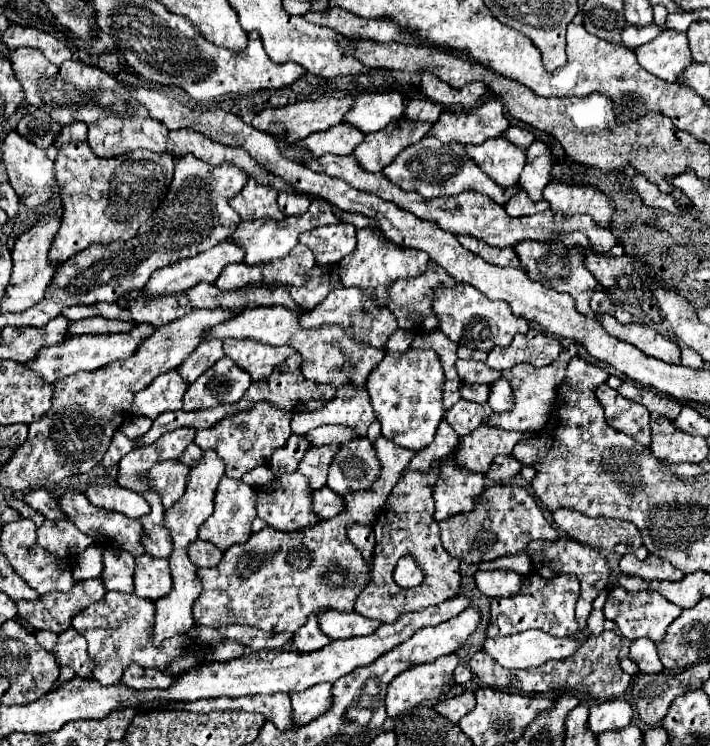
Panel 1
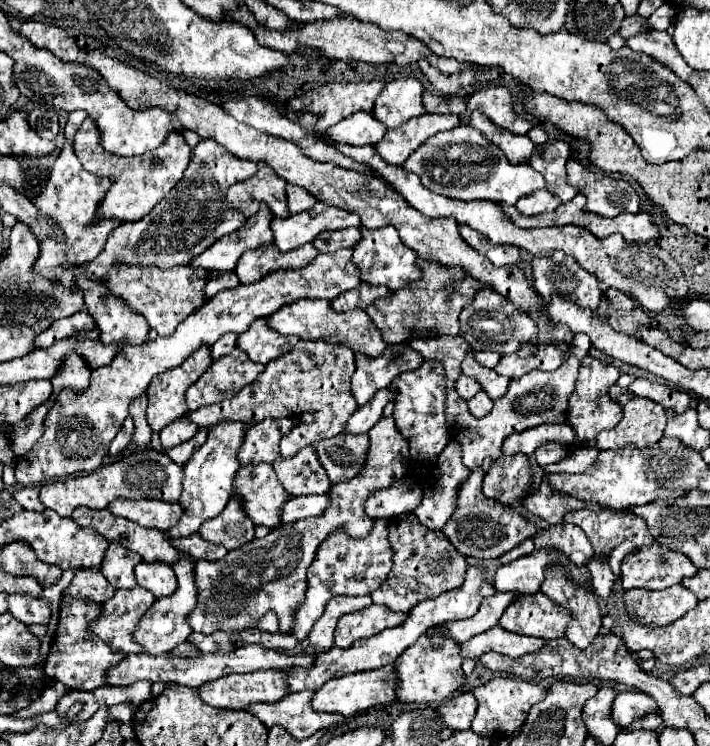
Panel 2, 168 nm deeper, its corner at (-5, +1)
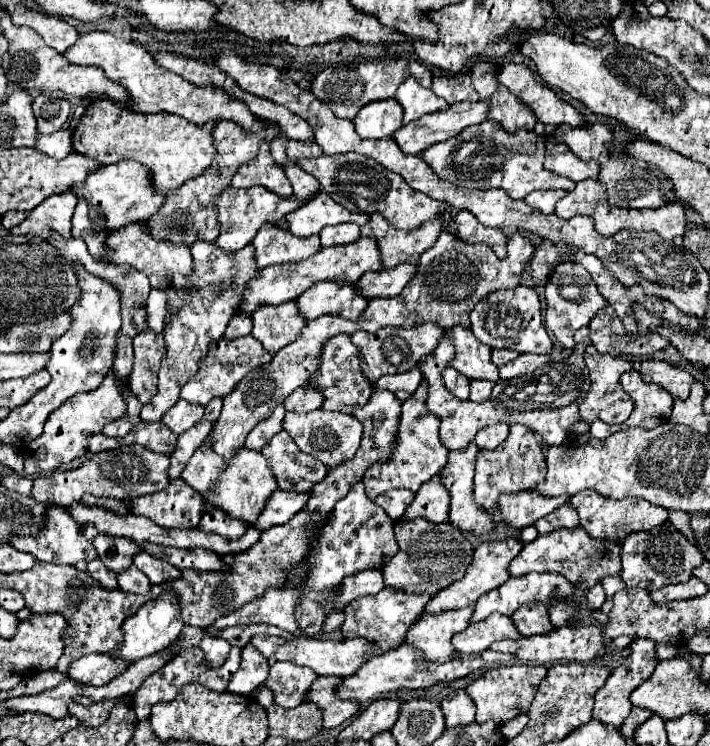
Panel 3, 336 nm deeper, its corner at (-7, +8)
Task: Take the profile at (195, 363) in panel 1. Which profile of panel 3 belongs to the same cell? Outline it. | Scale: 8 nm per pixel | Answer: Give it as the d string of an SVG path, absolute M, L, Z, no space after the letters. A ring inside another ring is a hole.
M238 313L236 317L230 319L224 337L226 339L236 339L242 335L248 335L252 331L252 317L248 313Z

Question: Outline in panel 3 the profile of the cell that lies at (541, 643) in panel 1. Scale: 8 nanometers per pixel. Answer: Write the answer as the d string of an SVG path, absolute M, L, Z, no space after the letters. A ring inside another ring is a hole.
M492 613L484 621L470 623L462 633L456 633L452 637L452 645L458 653L478 653L486 651L494 641L516 637L520 637L520 633L516 633L512 619L500 613Z

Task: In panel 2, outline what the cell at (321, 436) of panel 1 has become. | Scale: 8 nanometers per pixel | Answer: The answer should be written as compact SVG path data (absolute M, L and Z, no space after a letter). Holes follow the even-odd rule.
M382 388L376 392L374 400L370 400L370 404L366 404L366 408L358 408L350 420L346 422L344 432L350 434L366 434L380 418L382 418L382 410L384 406L394 398L394 394L388 388Z

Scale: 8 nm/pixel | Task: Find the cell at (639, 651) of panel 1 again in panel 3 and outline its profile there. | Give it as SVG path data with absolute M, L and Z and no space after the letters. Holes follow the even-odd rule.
M634 639L630 643L630 655L626 659L628 664L616 668L607 679L606 685L594 697L594 719L602 721L606 725L614 725L618 729L624 723L624 719L630 715L630 709L632 709L630 693L653 674L654 659L656 659L654 641L652 639Z

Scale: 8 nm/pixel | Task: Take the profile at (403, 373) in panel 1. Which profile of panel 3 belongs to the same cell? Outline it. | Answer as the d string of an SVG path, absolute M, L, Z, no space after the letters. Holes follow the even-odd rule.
M422 381L420 389L408 401L402 403L400 427L398 427L398 437L396 437L396 447L392 451L392 457L384 463L374 463L368 469L368 473L364 473L362 481L366 485L366 493L370 499L374 499L380 493L394 489L394 487L418 491L420 485L430 481L440 471L440 465L444 465L444 461L448 457L448 449L442 445L442 441L438 437L440 423L436 421L436 417L432 417L428 413L428 409L424 409L426 391L428 391L428 385L424 385L424 381Z

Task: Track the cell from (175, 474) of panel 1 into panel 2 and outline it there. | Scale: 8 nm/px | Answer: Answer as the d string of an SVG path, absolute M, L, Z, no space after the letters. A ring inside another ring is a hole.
M146 450L120 458L118 462L98 468L98 472L70 478L64 482L52 482L40 488L40 500L46 508L52 508L58 516L70 516L76 506L86 508L106 508L114 498L156 498L164 502L178 502L182 494L184 466L176 464L162 452Z

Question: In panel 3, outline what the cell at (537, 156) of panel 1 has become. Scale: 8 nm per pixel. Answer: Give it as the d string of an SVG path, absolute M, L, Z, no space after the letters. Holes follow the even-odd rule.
M556 141L546 143L544 169L564 175L572 181L584 181L588 177L598 177L600 173L598 161L582 161L564 143L556 143Z

